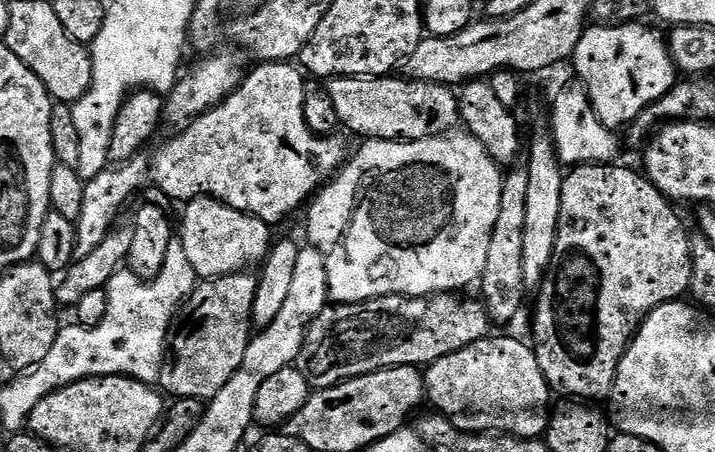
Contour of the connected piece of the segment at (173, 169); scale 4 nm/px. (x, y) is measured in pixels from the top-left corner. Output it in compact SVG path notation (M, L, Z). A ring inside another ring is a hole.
M260 62L255 65L257 68L253 72L249 71L240 85L234 89L229 96L223 100L217 108L211 108L209 112L203 112L196 117L191 124L181 127L180 132L173 140L168 140L156 152L156 161L148 168L148 176L154 182L155 187L160 188L173 202L187 202L199 196L212 196L215 200L221 200L226 206L230 206L239 212L249 212L251 216L257 216L260 220L265 220L268 225L276 226L279 220L284 220L296 207L307 205L310 198L344 167L350 156L350 148L344 145L344 140L340 134L330 136L318 136L311 132L306 126L306 118L302 118L302 94L304 93L305 77L299 67L291 68L293 65L288 62Z

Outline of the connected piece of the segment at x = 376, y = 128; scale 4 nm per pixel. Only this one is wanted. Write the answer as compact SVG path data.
M389 74L374 77L342 76L329 79L327 85L341 125L345 129L348 127L359 138L425 140L428 136L451 133L461 123L457 93L446 84L422 82L400 74Z

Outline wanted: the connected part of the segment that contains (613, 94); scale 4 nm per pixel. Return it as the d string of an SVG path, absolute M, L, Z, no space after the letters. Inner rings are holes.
M644 22L585 27L576 47L575 64L579 83L588 92L594 114L598 114L602 126L613 130L627 129L638 114L658 102L678 82L665 33L647 28Z

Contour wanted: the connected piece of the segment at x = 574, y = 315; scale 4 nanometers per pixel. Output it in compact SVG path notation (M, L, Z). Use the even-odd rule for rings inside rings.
M615 163L611 164L585 164L583 166L576 166L571 169L564 177L564 185L562 186L562 210L560 211L560 217L558 218L558 234L556 235L556 241L554 242L554 254L552 255L552 261L548 267L548 273L545 274L544 280L540 283L538 291L535 293L536 296L536 313L532 316L532 336L536 339L536 344L534 343L534 351L536 357L538 358L538 366L542 366L542 374L546 378L549 389L553 393L561 392L561 397L564 398L575 398L580 402L600 402L603 398L611 397L612 388L616 384L616 375L618 374L618 366L622 362L622 358L626 354L628 345L632 343L632 339L635 338L637 330L640 328L640 323L646 319L646 317L652 313L652 311L658 306L663 304L668 304L672 300L680 300L681 298L687 297L689 295L690 289L692 287L692 242L690 239L690 232L684 229L684 224L680 221L680 216L675 212L673 201L667 200L663 194L656 189L649 181L648 177L641 174L639 171L631 172L628 168L616 168Z

